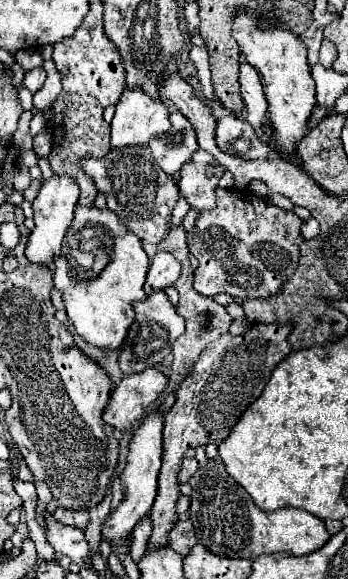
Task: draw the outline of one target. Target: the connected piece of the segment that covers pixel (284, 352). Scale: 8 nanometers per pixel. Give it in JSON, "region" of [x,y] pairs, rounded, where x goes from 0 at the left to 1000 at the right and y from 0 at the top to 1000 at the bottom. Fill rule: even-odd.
{"region":[[[733,558],[698,579],[635,579],[618,592],[601,592],[572,613],[560,634],[526,655],[509,672],[509,693],[474,717],[468,741],[468,807],[457,817],[457,845],[445,869],[434,876],[440,921],[428,927],[434,945],[486,941],[486,914],[509,900],[503,869],[514,862],[514,834],[509,817],[520,807],[520,793],[537,775],[572,772],[589,765],[612,765],[618,758],[652,758],[670,734],[704,713],[704,706],[750,682],[767,665],[779,641],[836,610],[836,596],[825,589],[842,572],[836,558]]]}

